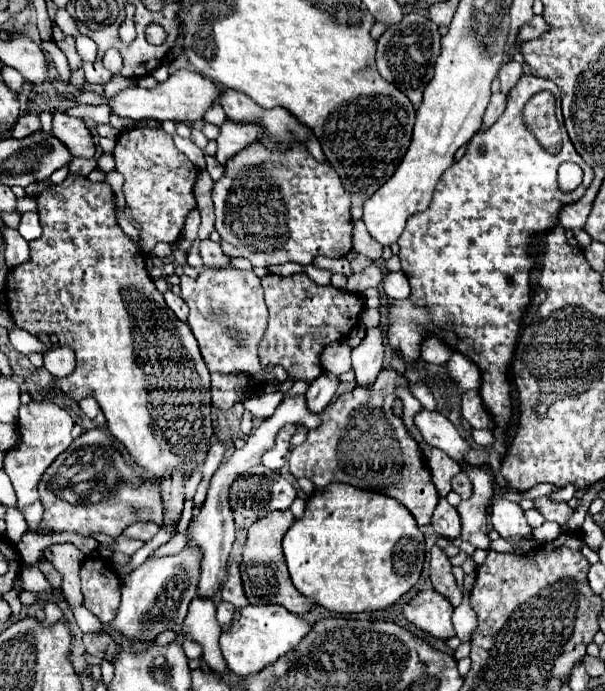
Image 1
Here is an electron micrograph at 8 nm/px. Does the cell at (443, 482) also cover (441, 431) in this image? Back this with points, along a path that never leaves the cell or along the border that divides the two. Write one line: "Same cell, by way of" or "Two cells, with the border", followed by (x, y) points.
Two cells, with the border (432, 447), (440, 448), (447, 456), (450, 456), (453, 460), (456, 460), (456, 463), (461, 465)

